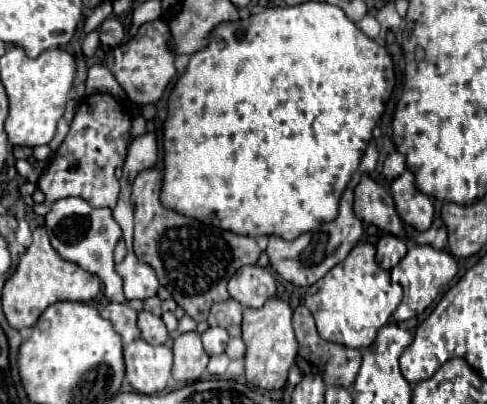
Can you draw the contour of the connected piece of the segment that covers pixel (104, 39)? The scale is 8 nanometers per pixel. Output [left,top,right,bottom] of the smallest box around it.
[99,19,125,47]

